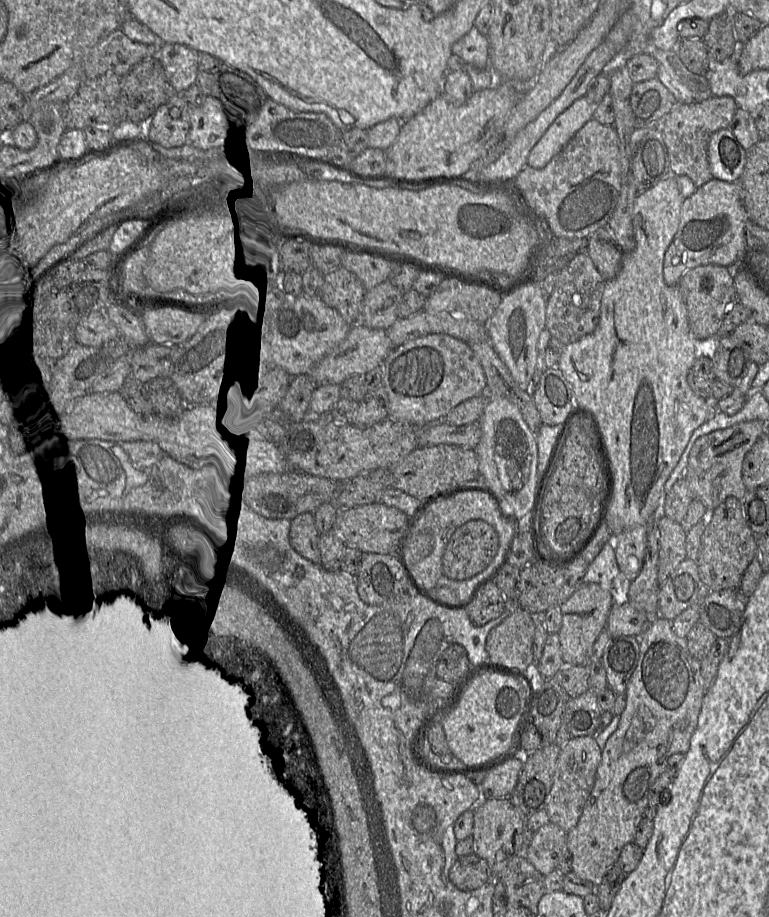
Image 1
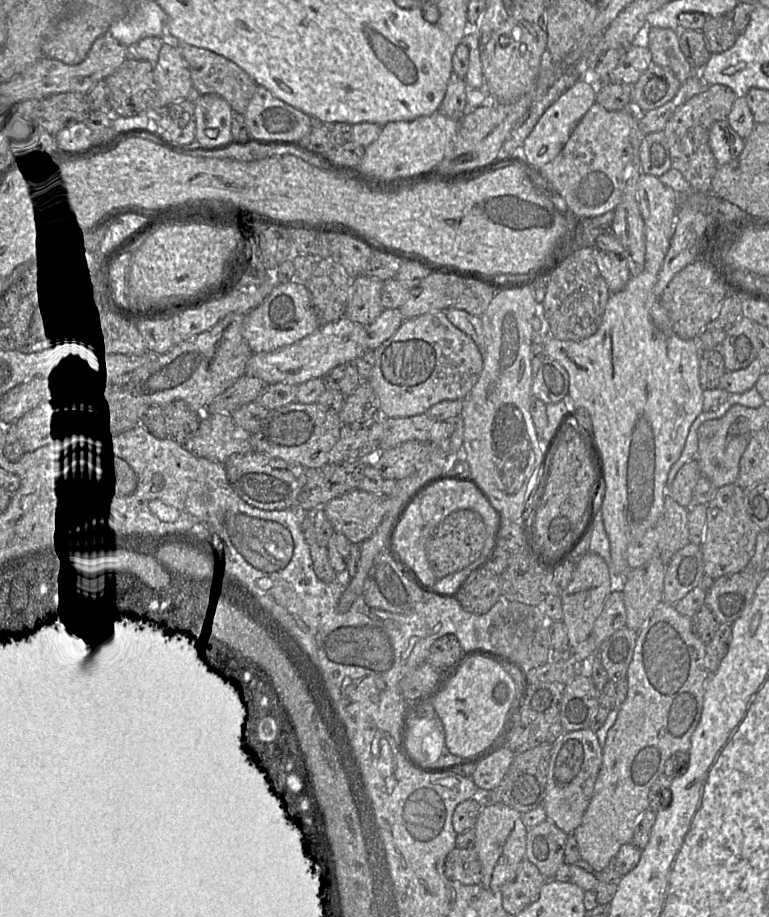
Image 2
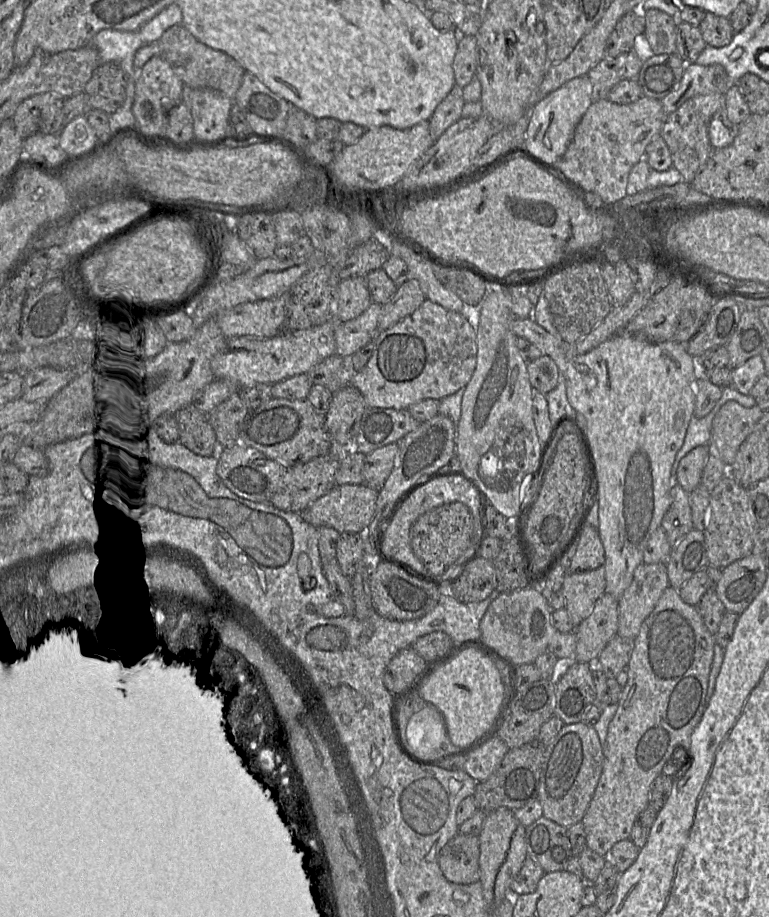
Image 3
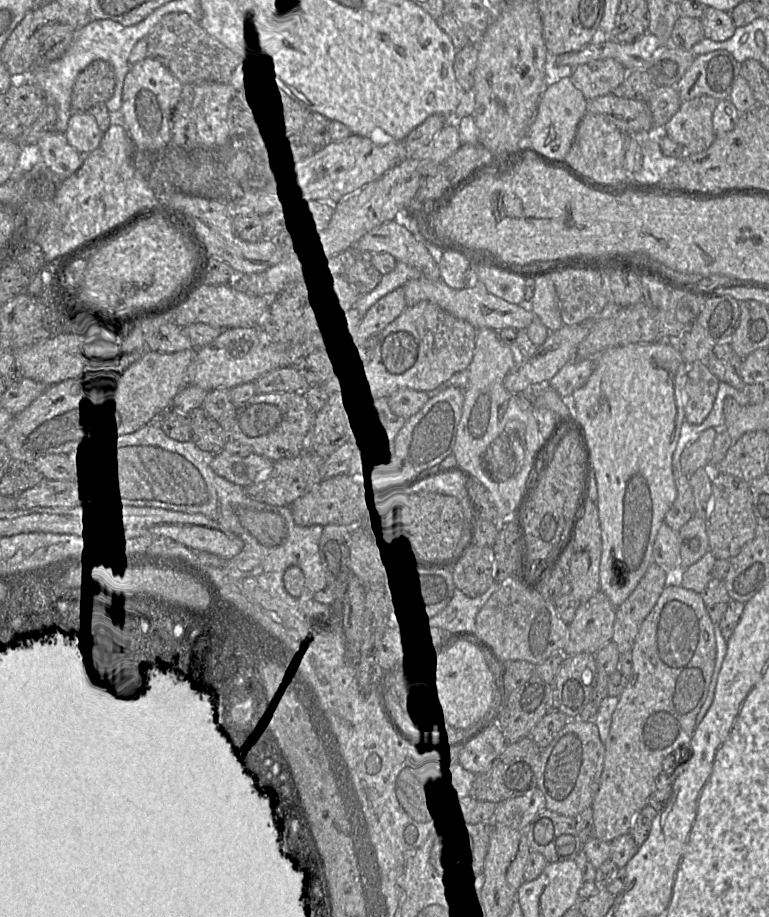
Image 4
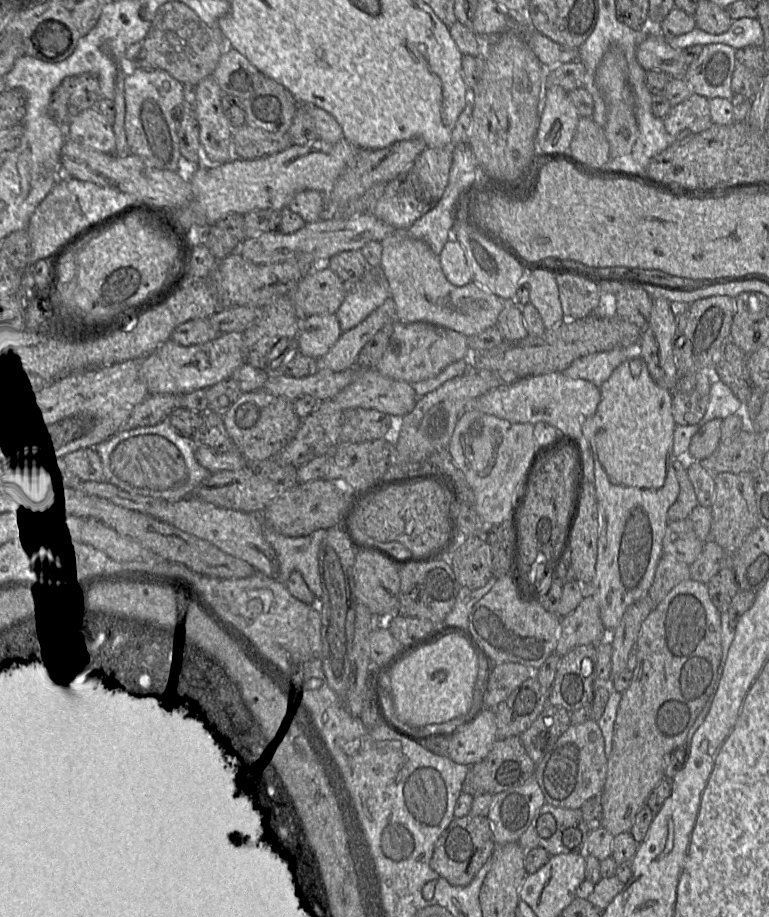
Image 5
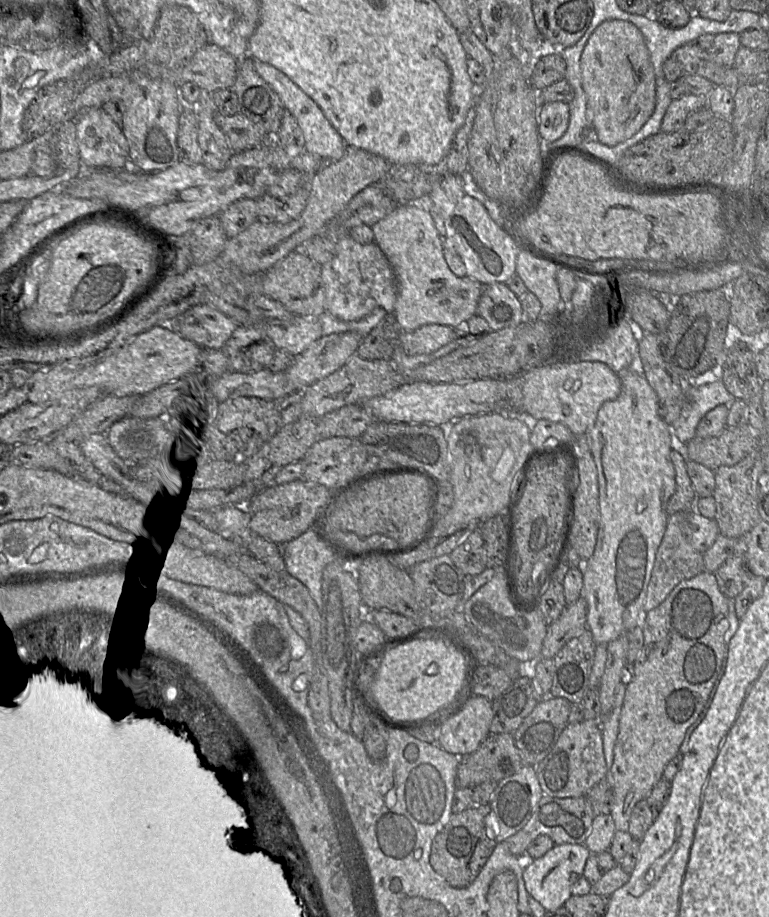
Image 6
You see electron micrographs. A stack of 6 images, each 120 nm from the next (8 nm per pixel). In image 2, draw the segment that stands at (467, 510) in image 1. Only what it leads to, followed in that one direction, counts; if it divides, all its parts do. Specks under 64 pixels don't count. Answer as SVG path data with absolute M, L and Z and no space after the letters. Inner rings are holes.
M445 479L434 483L420 493L405 509L391 538L392 553L404 564L411 567L418 578L440 592L458 591L470 573L483 567L496 547L496 536L501 523L500 514L489 503L486 496L471 479ZM469 509L477 512L486 526L486 540L480 556L466 568L441 579L435 577L426 555L425 544L437 524L456 510Z

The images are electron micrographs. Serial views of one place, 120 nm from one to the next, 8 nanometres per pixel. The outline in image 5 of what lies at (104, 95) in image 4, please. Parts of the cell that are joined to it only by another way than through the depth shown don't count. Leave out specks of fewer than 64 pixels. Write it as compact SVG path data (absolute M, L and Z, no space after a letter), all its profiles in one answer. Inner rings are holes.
M86 72L67 77L52 92L47 115L55 123L66 127L83 110L96 108L101 97L96 74Z

